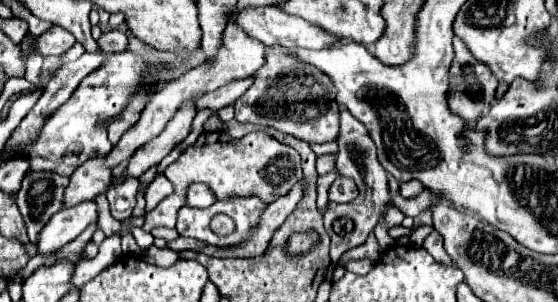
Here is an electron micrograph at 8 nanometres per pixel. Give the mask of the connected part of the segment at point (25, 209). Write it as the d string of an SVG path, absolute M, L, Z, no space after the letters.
M27 172L17 194L17 206L25 220L27 236L37 248L43 226L63 208L67 178L47 172Z

